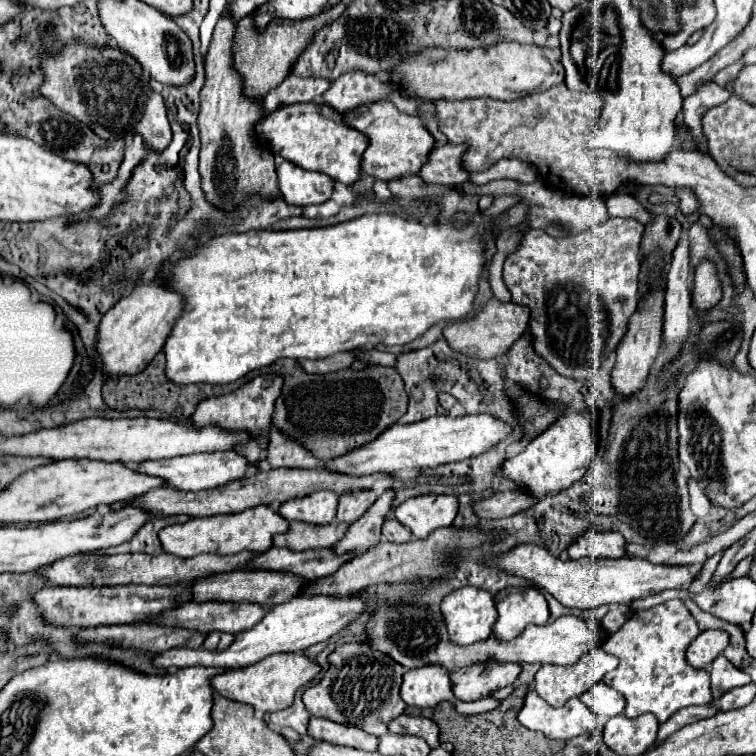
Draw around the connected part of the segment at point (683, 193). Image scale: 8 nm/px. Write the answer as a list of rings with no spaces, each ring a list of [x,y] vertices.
[[[675,189],[675,193],[679,198],[679,209],[684,215],[693,214],[698,210],[698,202],[691,189]]]

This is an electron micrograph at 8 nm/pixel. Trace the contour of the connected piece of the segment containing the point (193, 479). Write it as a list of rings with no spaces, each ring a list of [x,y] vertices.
[[[234,450],[202,452],[202,454],[188,454],[188,456],[176,456],[176,458],[164,458],[164,460],[146,460],[136,466],[136,472],[162,478],[164,484],[174,490],[196,492],[196,490],[216,488],[220,484],[226,484],[228,480],[240,480],[240,476],[246,474],[246,460]]]

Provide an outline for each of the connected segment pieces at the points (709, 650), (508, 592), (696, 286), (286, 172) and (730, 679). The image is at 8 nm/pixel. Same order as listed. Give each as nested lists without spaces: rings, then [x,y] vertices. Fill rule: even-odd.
[[[700,632],[696,640],[686,650],[686,660],[694,668],[706,668],[716,656],[724,652],[728,646],[728,634],[726,632]]]
[[[534,586],[528,588],[504,588],[494,596],[498,620],[494,634],[502,640],[516,638],[528,624],[546,624],[550,610],[542,592]]]
[[[700,260],[694,268],[692,282],[692,306],[698,312],[714,308],[722,298],[722,284],[716,274],[716,264],[712,260]]]
[[[282,162],[276,168],[278,188],[282,198],[292,206],[310,206],[330,200],[332,178],[320,172],[308,172],[290,162]]]
[[[724,656],[716,658],[710,664],[710,676],[712,676],[712,697],[714,700],[718,700],[728,690],[746,686],[750,682],[750,676],[740,672],[736,666],[732,666]]]

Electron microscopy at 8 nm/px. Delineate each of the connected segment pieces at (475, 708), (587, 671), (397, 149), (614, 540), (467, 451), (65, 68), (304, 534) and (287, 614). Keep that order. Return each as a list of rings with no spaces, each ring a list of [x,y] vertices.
[[[488,696],[488,698],[482,698],[482,700],[474,700],[474,702],[454,700],[454,704],[456,704],[456,710],[458,710],[460,714],[470,716],[470,714],[480,714],[480,712],[494,710],[494,708],[500,704],[500,700],[496,700],[494,696]]]
[[[592,648],[588,650],[584,656],[580,656],[580,660],[572,666],[540,666],[540,670],[534,676],[534,690],[538,692],[540,698],[544,698],[550,706],[564,706],[566,700],[584,694],[588,688],[592,688],[596,682],[602,680],[604,674],[612,672],[618,666],[616,656],[606,654],[602,648]]]
[[[378,100],[348,110],[344,112],[344,122],[368,138],[368,148],[362,154],[362,170],[384,182],[406,174],[416,174],[428,160],[434,146],[434,138],[426,130],[424,122],[418,116],[400,112],[390,100]]]
[[[588,528],[578,536],[572,546],[566,548],[568,556],[572,560],[578,558],[622,558],[626,556],[626,540],[620,532],[600,532],[594,528]]]
[[[488,414],[474,416],[432,416],[414,424],[392,424],[386,432],[382,432],[376,440],[346,452],[334,460],[324,462],[326,470],[340,472],[346,476],[368,476],[374,472],[386,472],[390,476],[402,470],[420,470],[420,468],[436,468],[448,462],[460,462],[472,456],[486,452],[490,446],[498,444],[510,434],[510,426],[502,420]]]
[[[72,40],[54,56],[40,56],[40,68],[44,72],[40,94],[52,100],[62,112],[76,116],[76,120],[86,124],[96,136],[112,140],[138,134],[152,152],[162,152],[170,144],[172,128],[164,98],[150,88],[150,78],[142,66],[114,44],[92,48],[80,40]]]
[[[290,522],[290,530],[286,534],[274,536],[274,546],[290,548],[292,552],[302,552],[308,548],[330,548],[340,536],[344,536],[348,524],[326,524],[314,526],[306,522]]]
[[[294,596],[288,602],[272,606],[272,610],[250,630],[236,634],[234,642],[222,652],[210,652],[204,648],[170,648],[164,654],[152,658],[152,666],[158,670],[178,670],[186,666],[212,666],[212,668],[242,668],[278,652],[302,652],[316,642],[324,642],[338,634],[350,620],[364,612],[364,604],[358,598],[330,598],[330,596]]]

